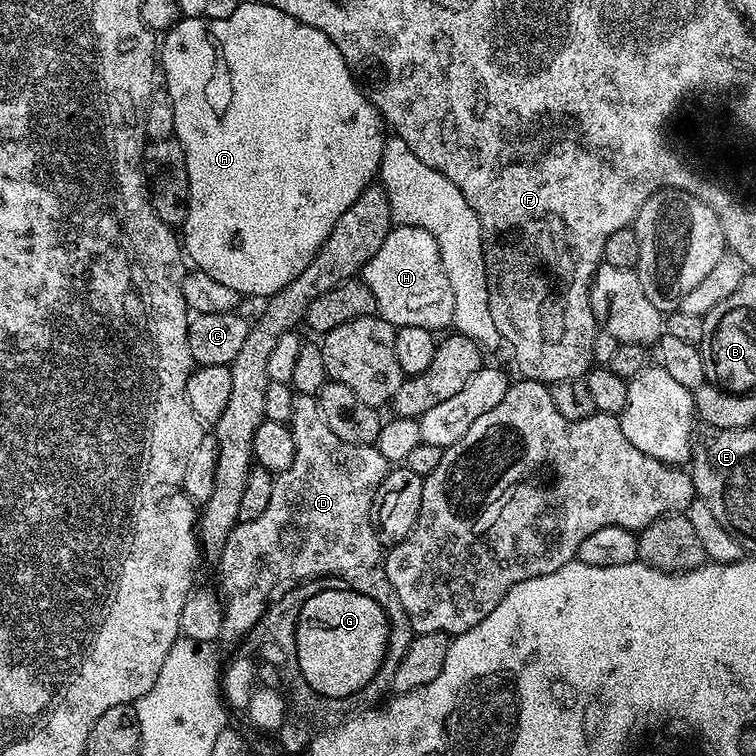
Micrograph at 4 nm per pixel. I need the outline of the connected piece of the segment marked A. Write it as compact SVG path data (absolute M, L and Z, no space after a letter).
M241 2L234 10L234 14L230 14L226 18L218 18L217 20L181 18L173 28L163 33L162 43L158 48L158 64L162 69L162 80L164 76L163 87L170 94L170 102L174 102L174 135L178 142L182 142L182 150L186 150L188 213L182 225L183 251L191 263L192 260L196 263L193 265L195 265L199 271L210 274L210 278L215 278L217 282L222 282L224 285L230 286L230 290L239 292L241 297L261 296L261 298L267 298L273 296L274 293L282 291L287 284L294 282L294 278L298 278L298 274L302 274L302 270L306 270L306 266L310 266L310 262L316 256L316 251L322 246L322 242L326 242L326 238L330 234L332 227L338 222L338 218L342 218L342 214L346 214L346 210L350 210L350 206L354 206L354 202L368 189L368 185L377 179L380 163L382 162L382 150L384 149L386 139L386 125L375 106L368 101L367 95L364 89L360 87L356 77L353 76L351 70L348 69L348 64L342 58L338 46L334 46L334 42L330 42L330 38L326 38L326 34L322 34L322 30L318 30L306 22L298 22L298 18L286 14L283 8L275 8L266 2L260 2L260 4Z

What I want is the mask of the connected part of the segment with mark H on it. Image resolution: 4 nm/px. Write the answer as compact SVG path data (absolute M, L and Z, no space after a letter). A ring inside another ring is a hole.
M401 224L393 227L389 232L386 242L370 262L366 262L362 273L364 285L374 294L377 313L386 322L390 322L393 328L405 328L406 326L422 326L439 330L449 327L454 318L454 290L450 290L450 278L446 278L446 270L442 266L442 258L438 250L438 242L426 230Z

